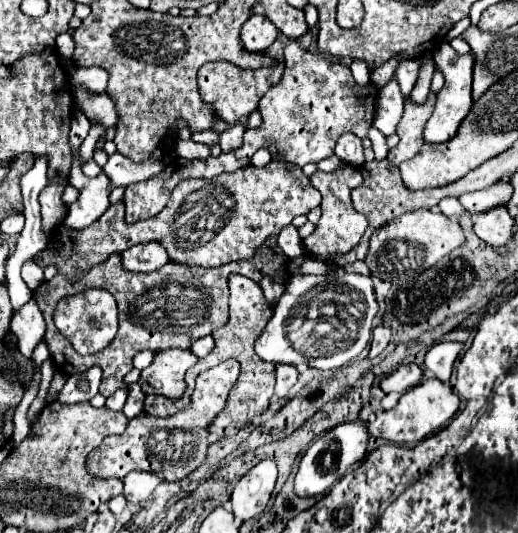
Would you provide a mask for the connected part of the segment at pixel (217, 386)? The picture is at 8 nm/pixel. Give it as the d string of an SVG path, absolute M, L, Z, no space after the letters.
M226 360L196 378L196 390L192 404L170 418L154 418L146 412L130 420L128 428L120 436L106 436L88 458L88 470L98 478L124 478L132 470L156 470L164 480L174 482L188 476L206 460L206 448L210 444L208 424L218 412L222 412L228 392L238 380L238 362Z

